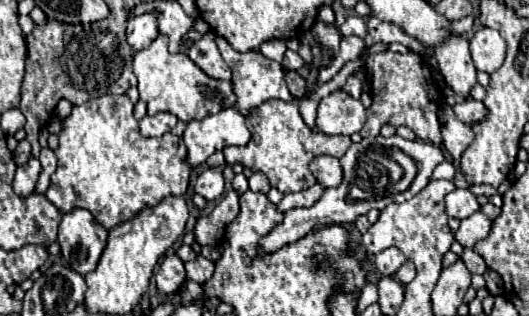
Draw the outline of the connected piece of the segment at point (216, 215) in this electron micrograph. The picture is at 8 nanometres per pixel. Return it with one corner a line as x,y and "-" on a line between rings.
232,189
226,197
208,213
202,215
196,223
194,235
200,245
216,245
222,239
222,233
230,221
238,215
238,193

